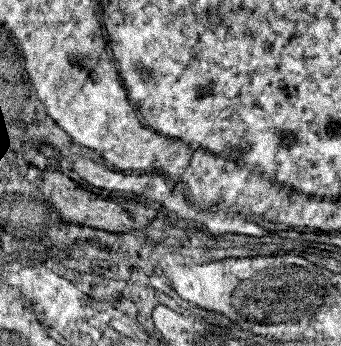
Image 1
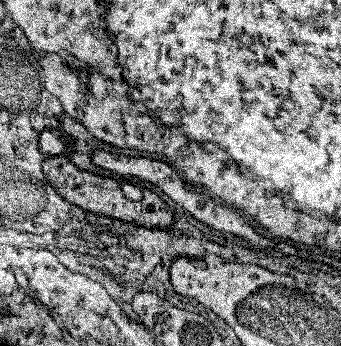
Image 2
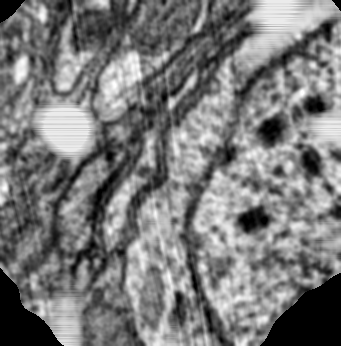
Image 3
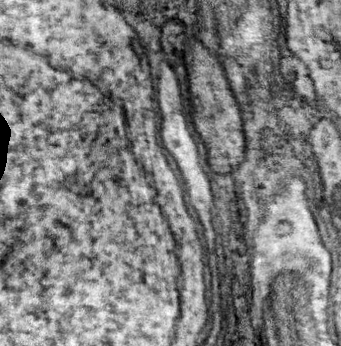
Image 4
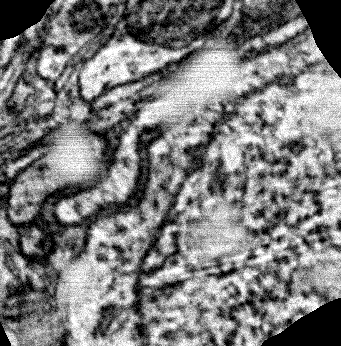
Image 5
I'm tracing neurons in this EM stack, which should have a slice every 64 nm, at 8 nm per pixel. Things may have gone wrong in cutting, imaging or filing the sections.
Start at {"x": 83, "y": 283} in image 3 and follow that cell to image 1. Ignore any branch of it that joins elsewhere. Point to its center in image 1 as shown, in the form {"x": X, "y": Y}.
{"x": 43, "y": 157}

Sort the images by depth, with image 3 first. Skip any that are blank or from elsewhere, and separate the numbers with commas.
3, 1, 5, 2, 4

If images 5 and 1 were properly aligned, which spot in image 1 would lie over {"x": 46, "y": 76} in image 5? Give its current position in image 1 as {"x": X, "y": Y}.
{"x": 155, "y": 312}

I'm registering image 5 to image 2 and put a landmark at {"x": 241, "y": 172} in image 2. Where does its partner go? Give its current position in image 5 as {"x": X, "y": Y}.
{"x": 199, "y": 141}

